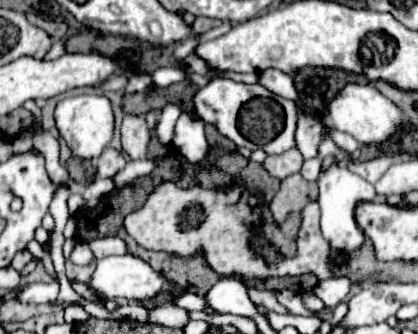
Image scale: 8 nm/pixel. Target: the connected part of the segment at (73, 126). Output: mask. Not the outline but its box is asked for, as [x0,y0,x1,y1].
[55,95,113,159]

